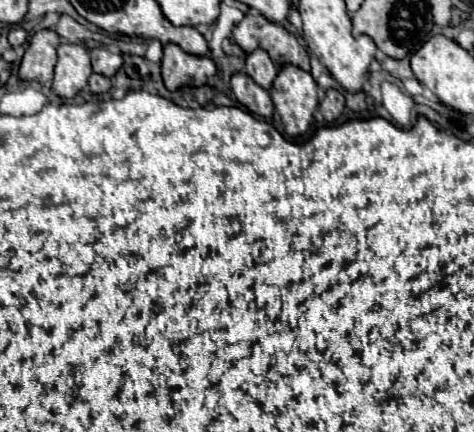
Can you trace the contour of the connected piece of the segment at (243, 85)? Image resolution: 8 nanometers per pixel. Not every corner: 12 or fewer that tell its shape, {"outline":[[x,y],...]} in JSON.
{"outline":[[246,74],[232,76],[236,100],[252,114],[274,114],[270,94]]}

